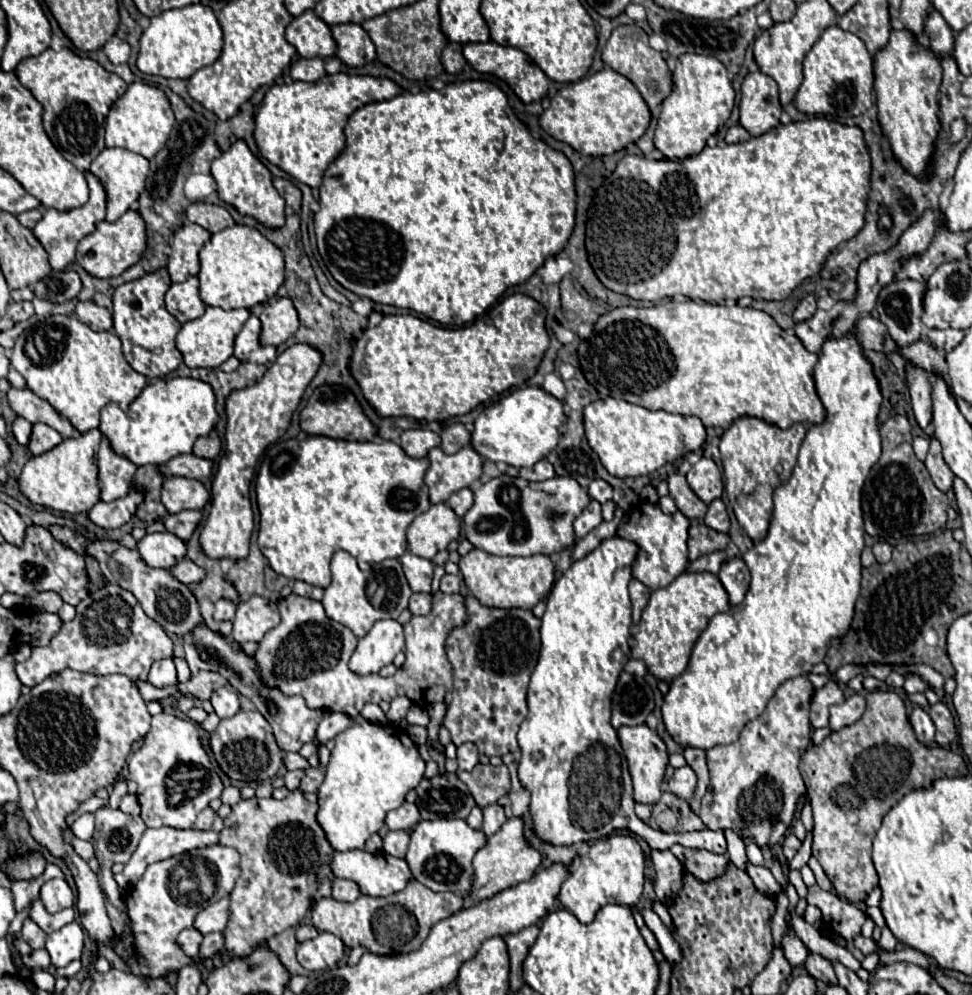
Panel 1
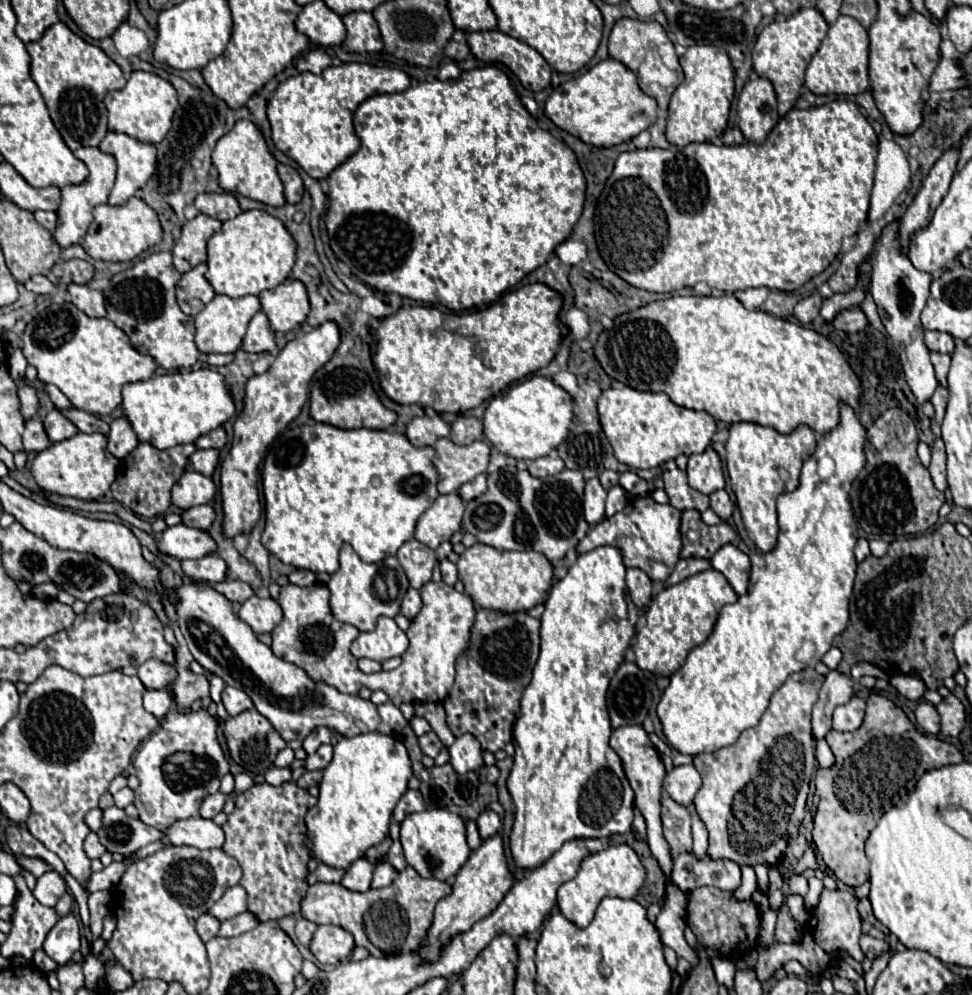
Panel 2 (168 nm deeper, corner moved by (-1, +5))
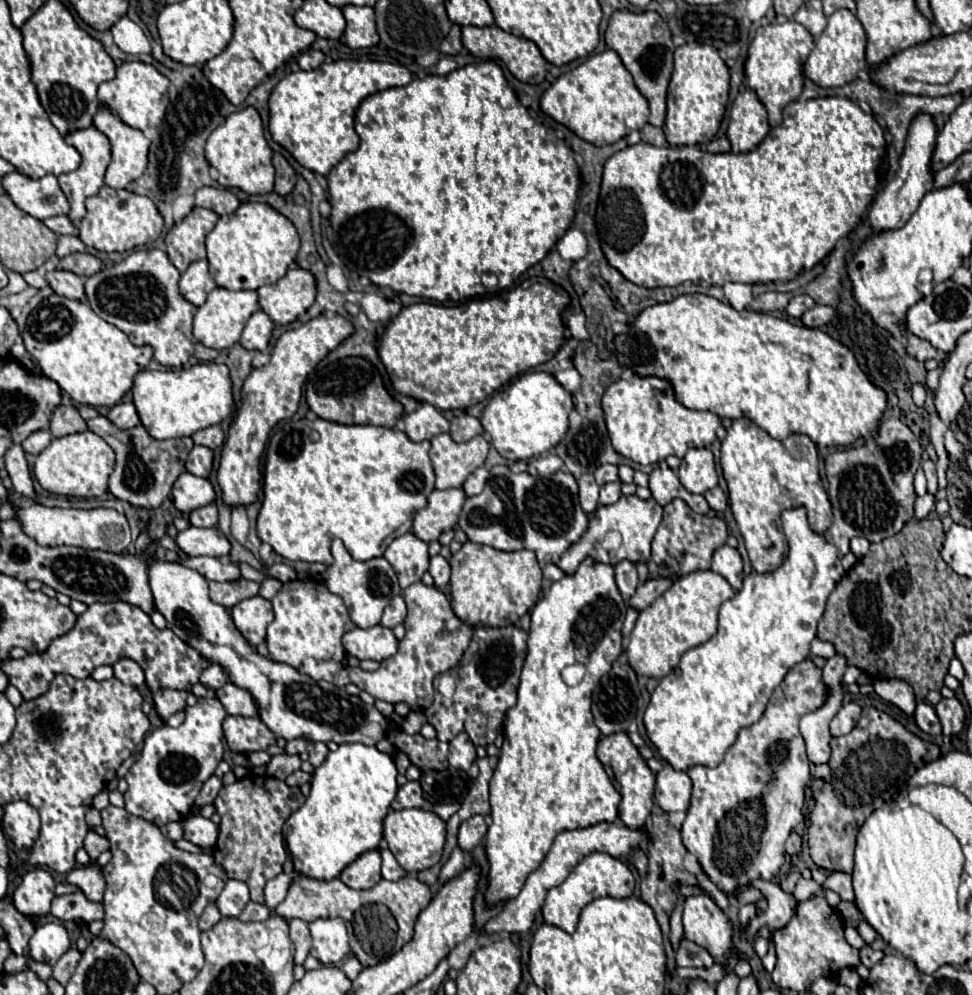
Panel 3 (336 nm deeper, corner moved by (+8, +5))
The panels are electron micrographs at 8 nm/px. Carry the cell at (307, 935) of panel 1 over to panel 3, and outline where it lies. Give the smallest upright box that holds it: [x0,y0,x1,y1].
[289,919,311,963]

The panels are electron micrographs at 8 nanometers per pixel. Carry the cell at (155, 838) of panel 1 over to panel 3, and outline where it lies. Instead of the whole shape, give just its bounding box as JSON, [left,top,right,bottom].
[183,815,217,849]

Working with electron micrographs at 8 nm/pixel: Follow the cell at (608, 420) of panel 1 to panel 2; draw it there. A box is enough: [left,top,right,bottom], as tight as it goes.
[598,385,716,469]

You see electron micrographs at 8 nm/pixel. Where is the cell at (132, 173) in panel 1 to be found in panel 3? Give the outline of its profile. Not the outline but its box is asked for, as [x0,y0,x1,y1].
[93,107,149,189]

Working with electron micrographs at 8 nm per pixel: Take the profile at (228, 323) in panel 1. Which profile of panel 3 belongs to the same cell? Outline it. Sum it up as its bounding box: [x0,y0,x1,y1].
[193,287,259,351]

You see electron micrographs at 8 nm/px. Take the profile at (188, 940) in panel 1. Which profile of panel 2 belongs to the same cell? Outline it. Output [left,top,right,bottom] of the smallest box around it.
[196,913,220,943]

